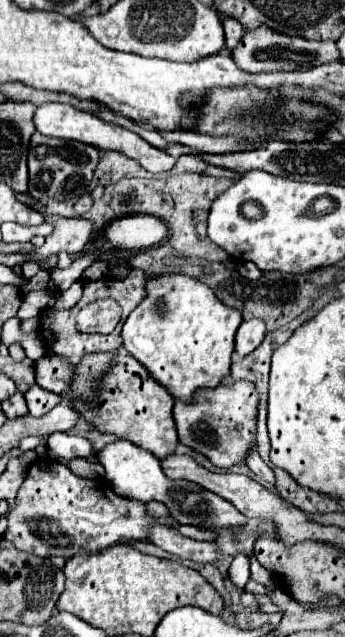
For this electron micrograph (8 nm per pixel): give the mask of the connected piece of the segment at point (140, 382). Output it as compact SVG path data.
M119 356L117 366L103 382L99 404L91 410L91 420L97 430L125 438L151 452L157 460L165 460L179 444L173 422L173 400L175 398L167 392L167 388L161 386L141 362L135 362L135 358L129 356Z

